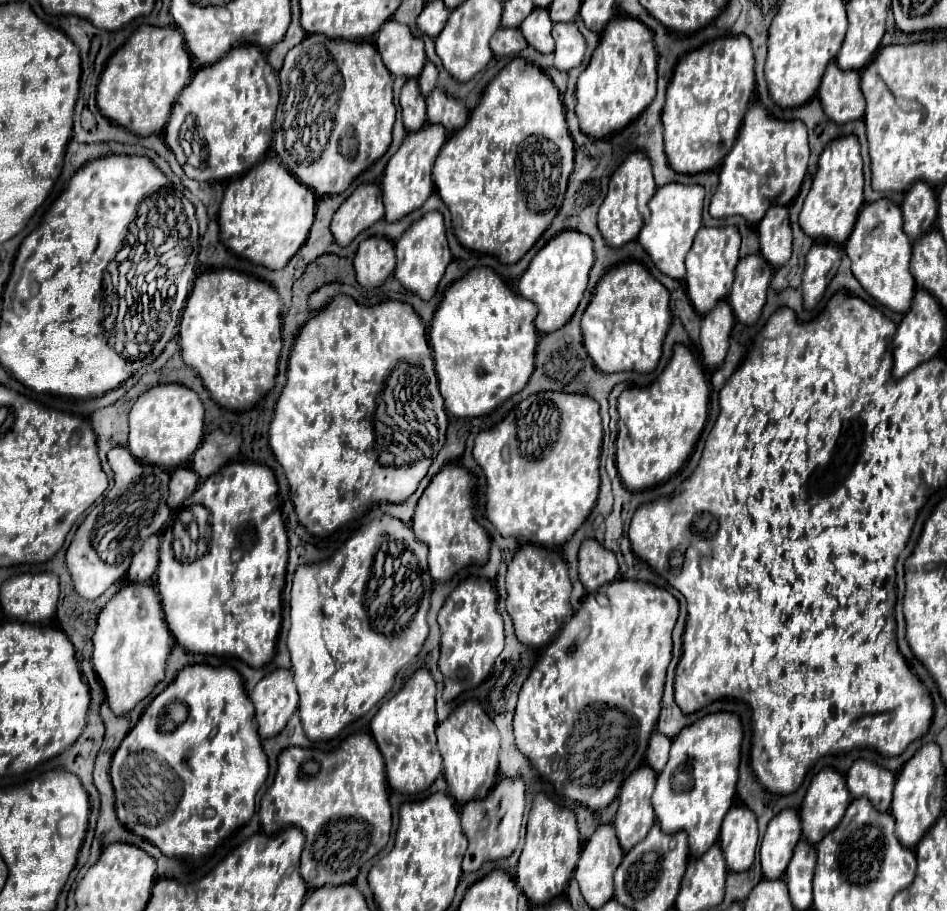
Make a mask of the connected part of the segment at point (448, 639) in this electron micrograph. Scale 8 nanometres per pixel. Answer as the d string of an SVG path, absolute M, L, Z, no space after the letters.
M465 579L445 601L439 611L441 627L441 657L439 671L443 673L443 701L449 703L463 691L479 687L493 671L495 659L503 649L503 619L497 611L497 593L487 579Z

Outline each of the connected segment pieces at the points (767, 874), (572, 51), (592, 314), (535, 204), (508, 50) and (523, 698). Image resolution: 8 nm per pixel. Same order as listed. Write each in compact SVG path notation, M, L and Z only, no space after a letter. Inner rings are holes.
M785 809L769 821L759 851L761 871L765 879L773 881L783 877L799 839L801 839L801 821L797 819L795 809Z
M557 23L553 27L553 37L557 41L555 49L555 69L557 71L571 71L579 67L587 49L585 37L577 29L575 23Z
M639 263L613 267L613 271L609 271L609 275L605 275L597 285L581 321L585 349L589 351L595 367L603 373L655 371L669 325L669 291Z
M513 59L487 85L479 105L469 115L469 123L447 139L433 167L437 193L451 211L453 231L461 247L493 255L507 265L517 263L557 215L567 179L573 173L573 155L573 139L565 123L559 89L539 67Z
M499 29L497 35L491 39L491 49L497 57L517 55L527 47L527 41L519 29Z
M619 579L619 581L613 581L613 583L609 583L605 587L605 595L607 595L607 605L599 605L595 595L587 595L583 599L581 609L571 617L571 621L567 621L567 625L561 629L557 639L553 639L553 643L549 643L549 647L545 649L541 661L533 667L533 671L529 673L529 679L523 683L523 687L519 691L517 711L515 711L515 719L513 719L513 731L515 731L517 747L529 759L529 763L539 771L539 775L549 779L559 795L563 795L563 797L567 797L571 801L577 801L577 803L581 803L581 805L585 805L585 807L589 807L593 811L605 809L617 797L621 783L637 767L643 765L647 743L649 743L651 733L655 731L659 711L661 711L665 671L667 671L667 665L671 661L671 631L673 631L677 615L679 615L677 599L669 591L665 591L661 587L655 587L651 583Z

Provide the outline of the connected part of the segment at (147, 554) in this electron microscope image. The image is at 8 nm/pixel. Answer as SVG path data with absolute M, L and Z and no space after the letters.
M153 535L143 543L141 551L133 557L133 563L127 571L129 581L133 581L133 583L151 581L151 577L157 569L157 563L159 563L159 539L157 539L157 535Z

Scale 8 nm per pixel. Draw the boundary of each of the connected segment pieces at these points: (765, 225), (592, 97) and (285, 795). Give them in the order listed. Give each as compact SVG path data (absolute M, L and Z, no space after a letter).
M781 205L771 207L757 225L757 233L761 241L761 255L765 257L765 261L775 269L783 267L791 257L793 241L787 207Z
M619 17L609 21L589 67L577 81L575 113L579 117L581 131L593 139L603 139L621 131L649 107L655 93L657 51L653 45L653 33L637 19Z
M355 733L331 753L285 749L279 755L275 781L261 799L259 817L265 835L287 827L299 827L305 833L301 875L311 889L353 883L359 869L385 849L391 835L385 763L373 737Z

